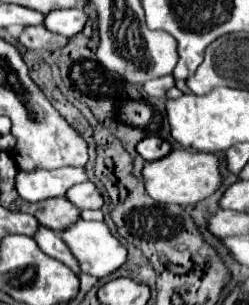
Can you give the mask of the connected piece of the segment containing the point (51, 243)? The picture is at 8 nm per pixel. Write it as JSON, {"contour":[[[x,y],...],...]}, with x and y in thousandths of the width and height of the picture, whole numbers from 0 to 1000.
{"contour":[[[153,744],[145,764],[129,770],[129,784],[153,797],[153,810],[161,810],[185,836],[249,856],[249,862],[273,869],[297,895],[321,895],[321,882],[313,882],[313,869],[305,869],[305,849],[289,843],[289,830],[273,830],[273,810],[257,803],[257,790],[241,790],[241,770],[233,770],[233,764],[217,764],[217,757],[193,751],[193,744]]]}

